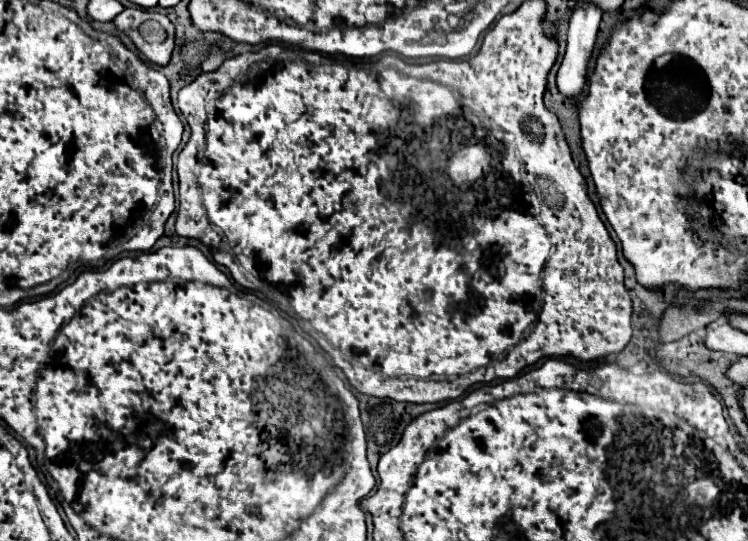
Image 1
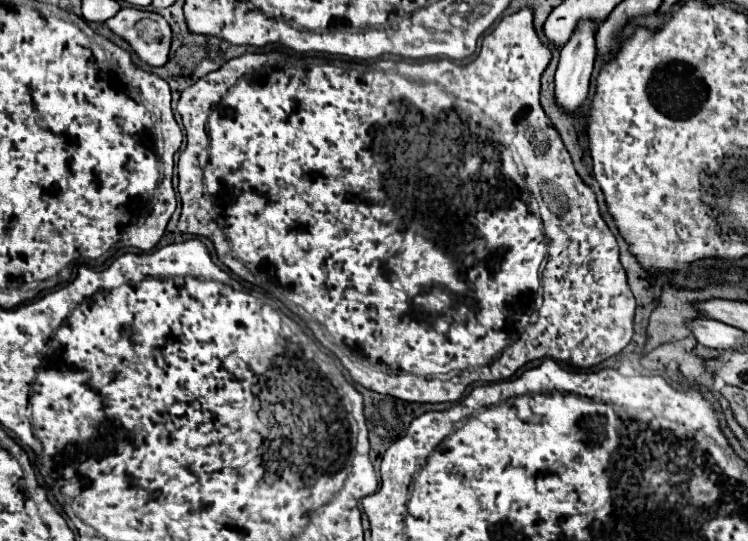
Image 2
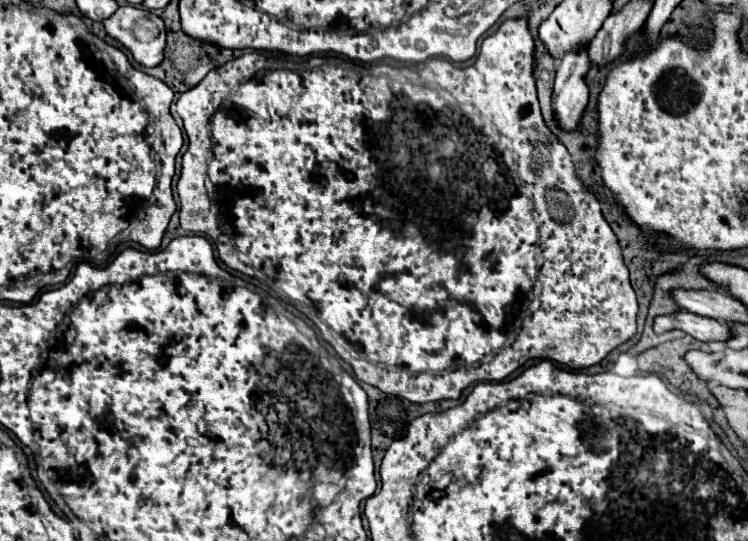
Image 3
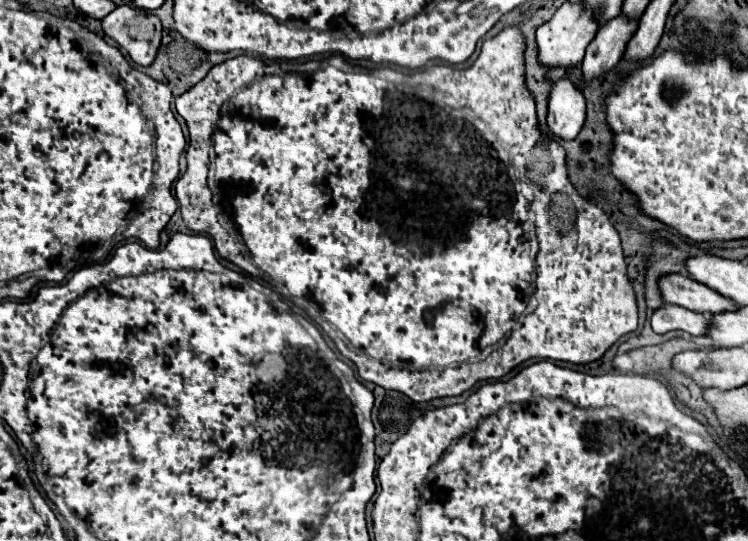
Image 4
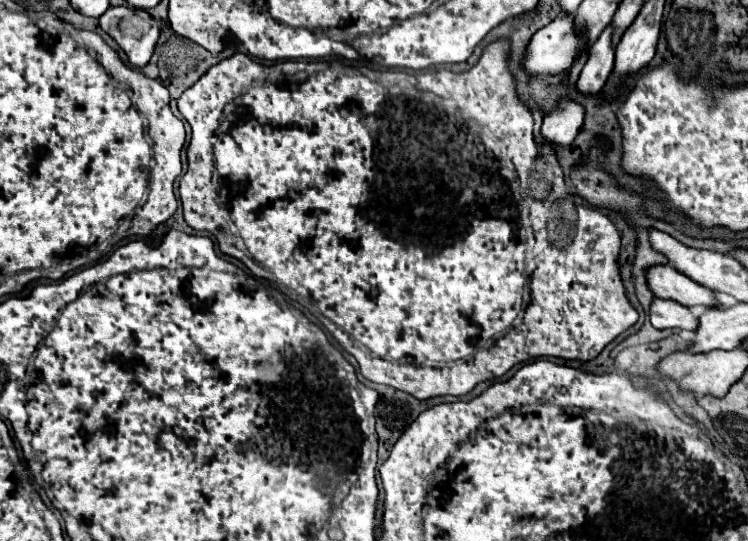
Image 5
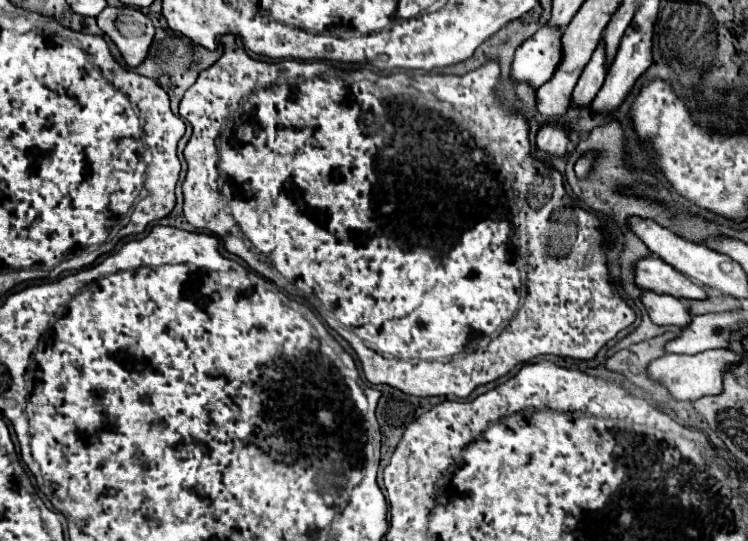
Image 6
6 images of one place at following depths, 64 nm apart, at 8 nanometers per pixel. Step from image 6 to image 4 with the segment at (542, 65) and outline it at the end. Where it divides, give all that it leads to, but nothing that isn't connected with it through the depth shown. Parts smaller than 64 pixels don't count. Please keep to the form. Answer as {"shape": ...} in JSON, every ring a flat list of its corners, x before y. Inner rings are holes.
{"shape":[[564,2,558,12,552,16,552,20,548,20,546,24,542,24,536,30,536,46,538,46,538,62,542,66,554,68,570,68,572,64,582,62,586,46,590,44,590,40,594,40,598,32,598,24,594,20,594,16,590,12,584,12,582,4,570,4]]}

